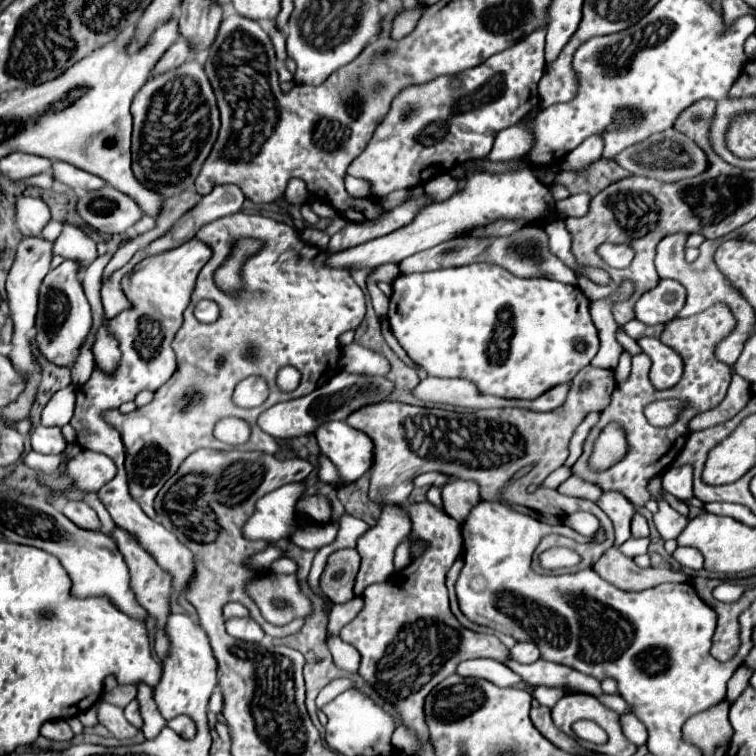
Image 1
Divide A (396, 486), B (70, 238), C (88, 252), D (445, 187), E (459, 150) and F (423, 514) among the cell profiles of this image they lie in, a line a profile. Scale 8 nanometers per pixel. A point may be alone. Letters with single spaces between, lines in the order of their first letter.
A
B C
D
E
F

